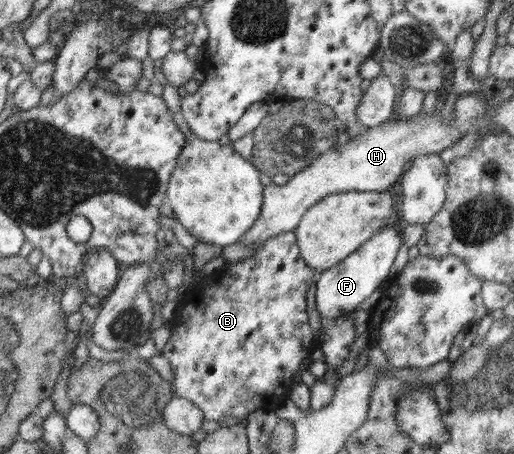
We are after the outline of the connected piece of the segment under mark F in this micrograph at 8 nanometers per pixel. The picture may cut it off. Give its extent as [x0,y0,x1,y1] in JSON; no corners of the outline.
[316,222,401,321]

